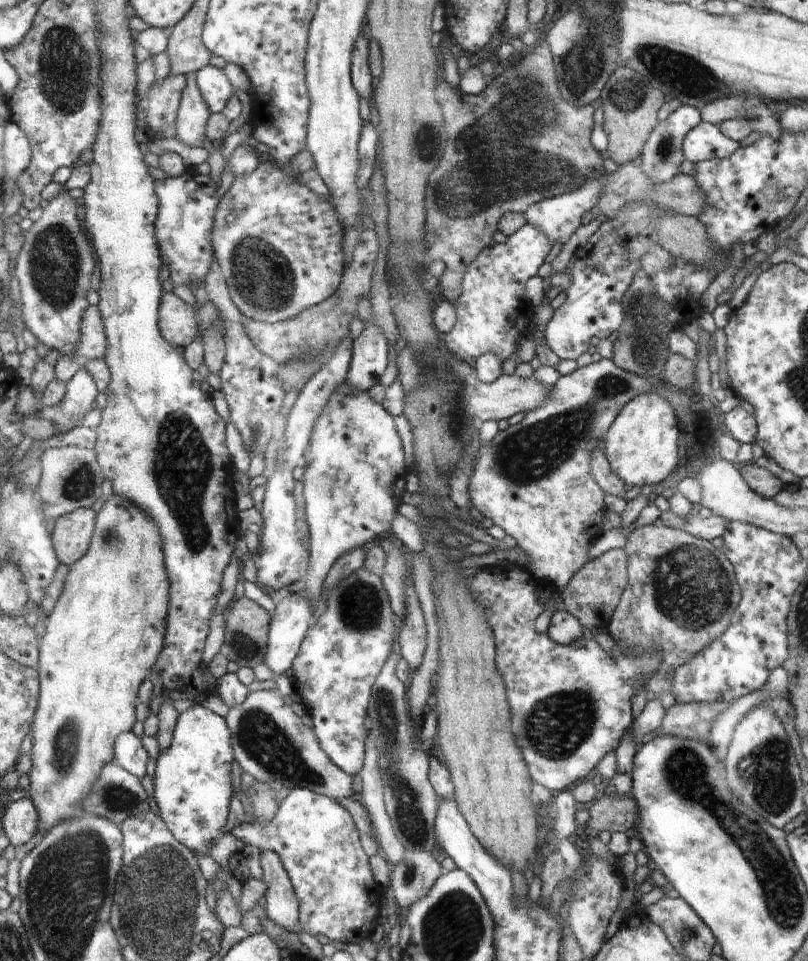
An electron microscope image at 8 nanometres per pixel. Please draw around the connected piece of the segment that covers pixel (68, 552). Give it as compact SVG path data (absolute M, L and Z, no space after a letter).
M81 508L55 520L52 527L61 562L72 566L90 552L97 533L97 516L91 508Z

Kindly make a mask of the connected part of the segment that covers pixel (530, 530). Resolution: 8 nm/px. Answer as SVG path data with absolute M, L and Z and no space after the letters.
M602 359L586 367L578 367L570 374L561 375L541 406L532 409L521 422L498 431L488 444L480 448L480 458L470 476L471 504L516 540L530 558L526 568L534 577L559 592L588 562L588 550L592 548L592 542L604 531L604 494L591 472L592 452L599 448L601 442L606 442L606 434L618 410L622 410L630 398L640 394L658 394L660 398L666 398L666 402L674 406L678 417L688 412L688 407L693 404L686 394L674 394L668 390L664 382L654 384L642 375L622 370L612 359Z

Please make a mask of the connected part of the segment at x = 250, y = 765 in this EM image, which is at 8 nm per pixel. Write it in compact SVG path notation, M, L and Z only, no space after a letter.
M274 690L249 692L242 702L242 706L234 706L228 713L230 726L233 728L233 742L237 763L242 770L252 776L256 782L270 786L274 792L282 788L308 788L318 794L325 794L330 798L353 798L359 800L359 794L353 789L352 776L340 770L321 749L314 729L308 727L302 719L294 713L292 707L286 704L283 696Z

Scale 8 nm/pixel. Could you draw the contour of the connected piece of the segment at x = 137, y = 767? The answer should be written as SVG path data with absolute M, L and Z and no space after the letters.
M133 730L124 732L118 738L117 758L115 762L122 765L122 768L132 772L136 776L148 776L148 764L150 764L150 754L142 742L142 736L137 736Z

